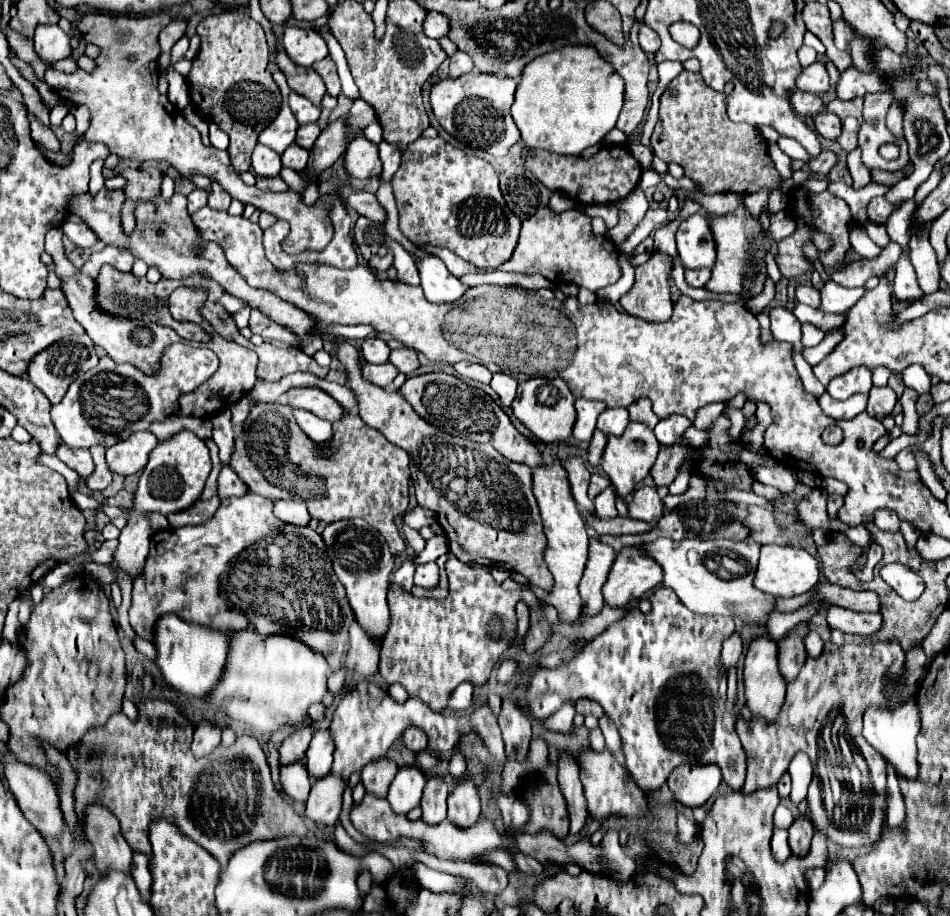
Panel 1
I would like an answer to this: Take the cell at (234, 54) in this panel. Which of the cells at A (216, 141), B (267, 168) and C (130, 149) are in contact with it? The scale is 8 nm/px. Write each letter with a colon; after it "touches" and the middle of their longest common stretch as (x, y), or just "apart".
A: touches (218, 126)
B: touches (251, 155)
C: touches (235, 170)

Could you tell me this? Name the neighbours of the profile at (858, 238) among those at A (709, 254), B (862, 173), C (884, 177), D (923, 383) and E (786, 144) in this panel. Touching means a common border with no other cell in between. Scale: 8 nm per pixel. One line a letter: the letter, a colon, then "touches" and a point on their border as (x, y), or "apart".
A: apart
B: apart
C: apart
D: apart
E: apart

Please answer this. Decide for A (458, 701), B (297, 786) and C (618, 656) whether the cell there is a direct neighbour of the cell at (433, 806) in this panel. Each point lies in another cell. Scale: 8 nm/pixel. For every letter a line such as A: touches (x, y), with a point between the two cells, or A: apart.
A: apart
B: apart
C: apart

